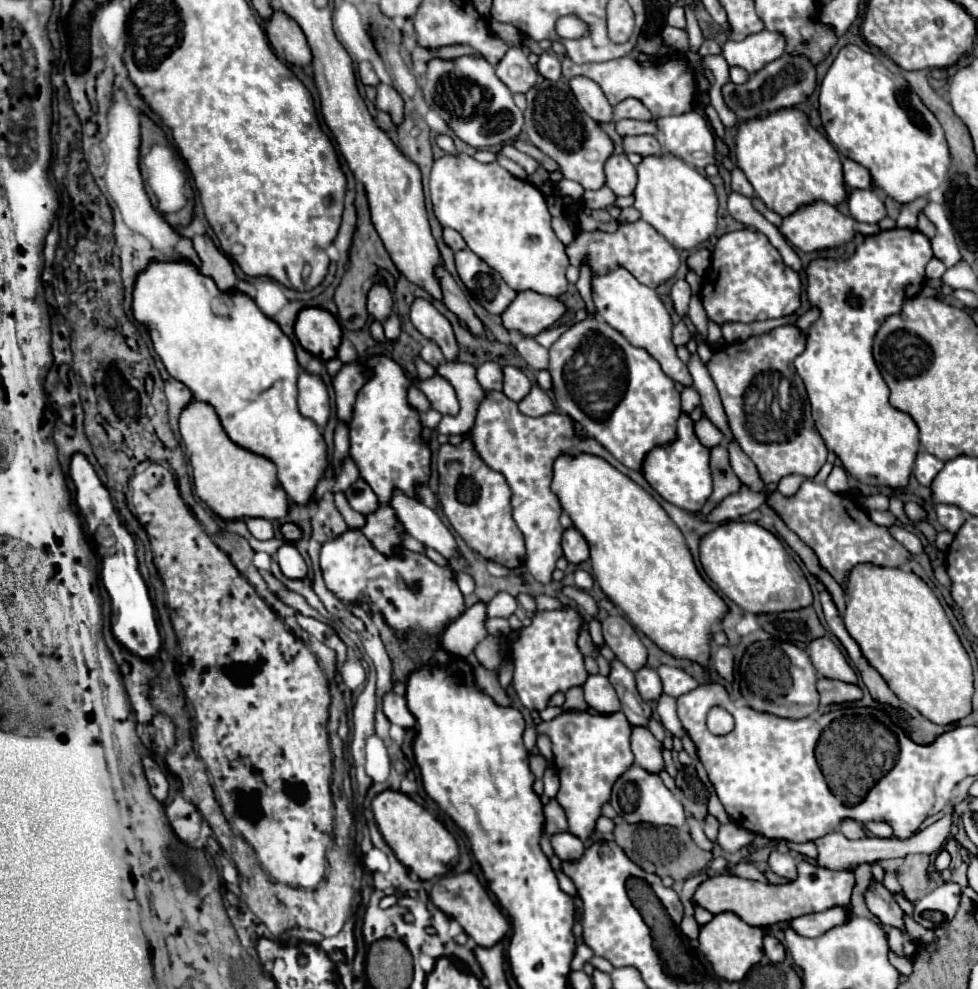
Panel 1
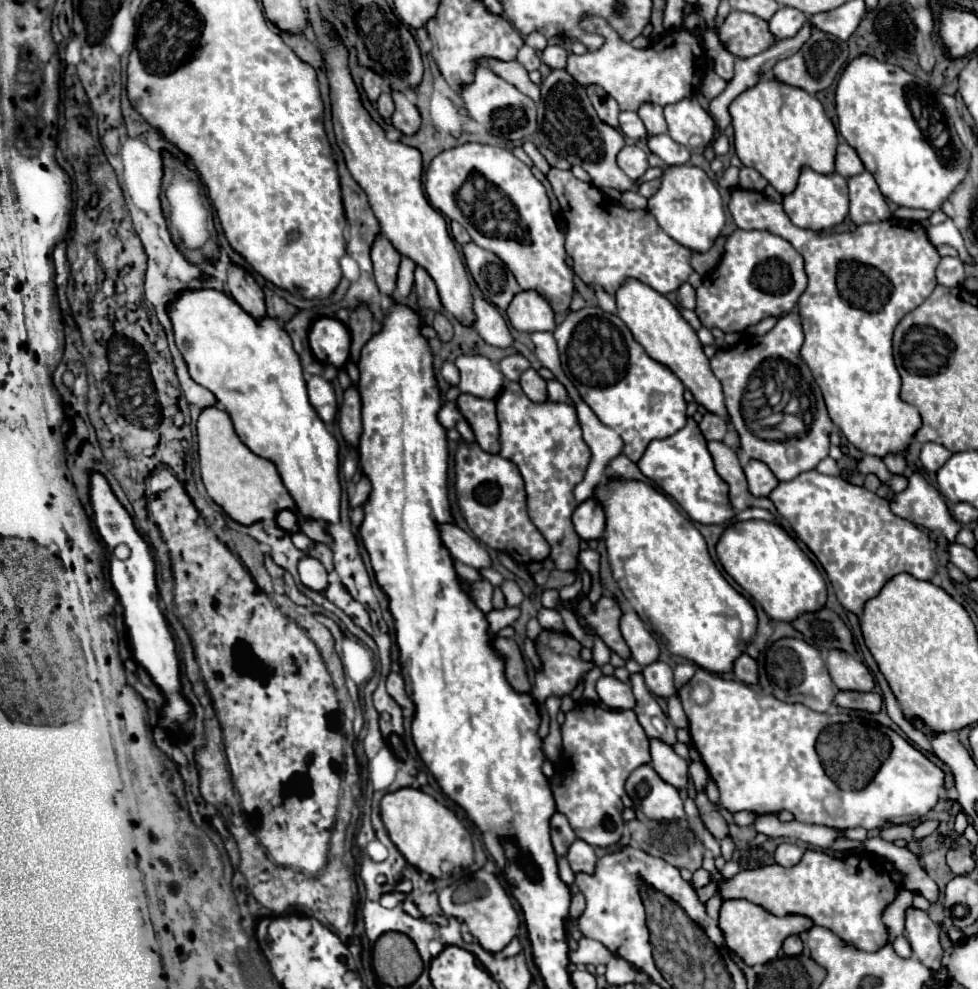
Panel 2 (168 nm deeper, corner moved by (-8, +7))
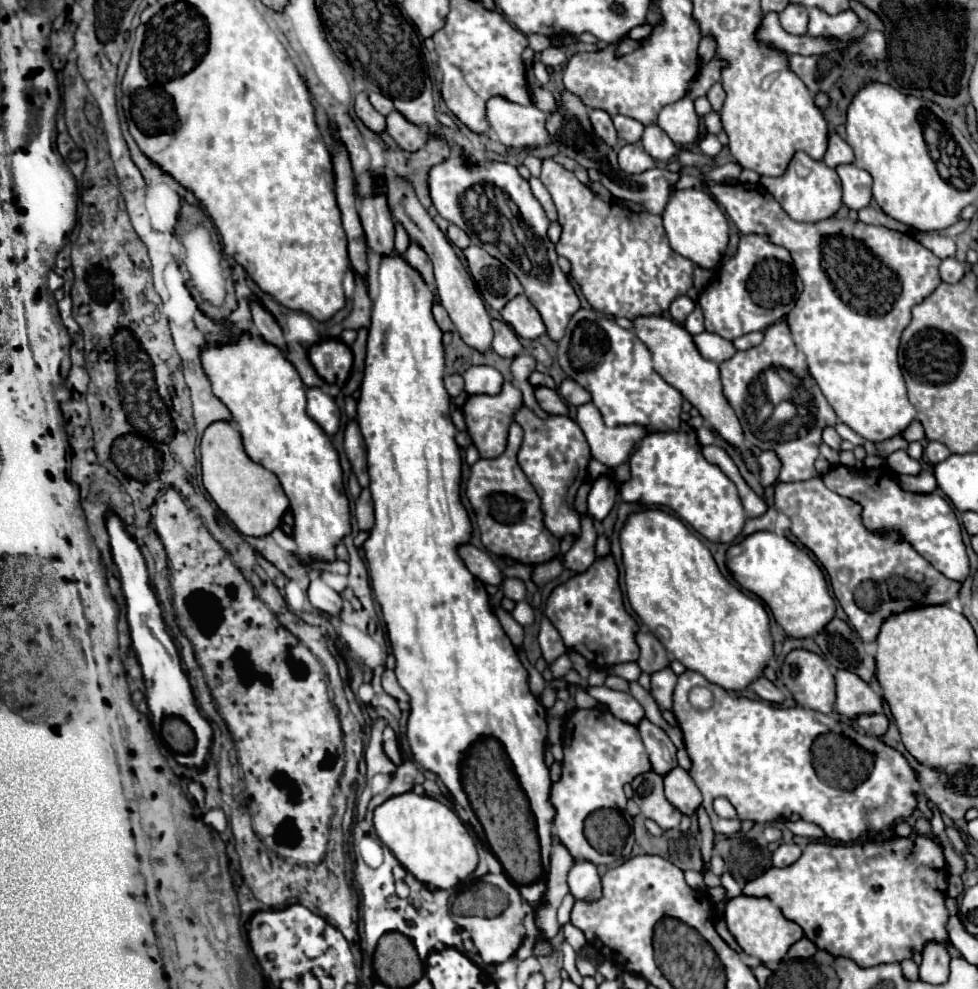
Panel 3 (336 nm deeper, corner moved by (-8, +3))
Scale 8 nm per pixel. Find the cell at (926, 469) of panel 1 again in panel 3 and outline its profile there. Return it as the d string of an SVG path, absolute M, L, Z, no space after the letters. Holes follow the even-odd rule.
M930 441L930 443L926 445L924 453L926 453L926 457L928 457L928 461L930 461L932 465L936 465L936 463L944 461L944 459L950 455L948 447L946 447L946 445L942 445L942 443L938 443L938 441Z

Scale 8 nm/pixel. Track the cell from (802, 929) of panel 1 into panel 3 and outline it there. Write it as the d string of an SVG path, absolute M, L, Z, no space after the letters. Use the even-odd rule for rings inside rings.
M738 895L728 901L726 913L724 913L726 925L730 933L736 937L738 945L744 949L744 953L758 957L762 963L778 963L786 955L786 951L804 937L804 931L788 921L782 911L766 897L748 897L748 895Z

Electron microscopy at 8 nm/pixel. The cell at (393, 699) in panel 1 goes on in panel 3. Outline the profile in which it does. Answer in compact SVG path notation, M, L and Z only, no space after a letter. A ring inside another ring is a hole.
M386 669L386 671L382 673L382 687L384 687L384 691L386 691L388 695L392 695L394 699L398 699L400 703L408 703L408 695L406 695L406 691L402 691L402 687L398 685L396 675L394 675L392 669Z

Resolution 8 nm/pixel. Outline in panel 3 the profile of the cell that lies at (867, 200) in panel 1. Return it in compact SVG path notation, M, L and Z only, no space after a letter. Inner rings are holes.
M852 163L836 167L836 171L838 171L840 181L842 181L844 205L848 205L854 211L866 207L872 199L872 177Z

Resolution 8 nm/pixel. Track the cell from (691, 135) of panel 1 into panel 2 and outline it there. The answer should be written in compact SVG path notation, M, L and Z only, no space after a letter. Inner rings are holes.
M696 97L682 99L674 105L666 105L664 117L668 123L668 135L684 147L690 147L690 139L694 135L702 137L702 143L704 143L702 151L714 141L716 123L710 117L710 113L702 109Z

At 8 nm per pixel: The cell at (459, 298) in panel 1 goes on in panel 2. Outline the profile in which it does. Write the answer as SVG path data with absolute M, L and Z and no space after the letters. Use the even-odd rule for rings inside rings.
M477 285L472 289L473 292L473 310L476 319L474 319L474 329L478 335L494 345L494 347L508 347L512 345L512 335L506 327L506 321L498 313L498 309L484 299L482 292Z

